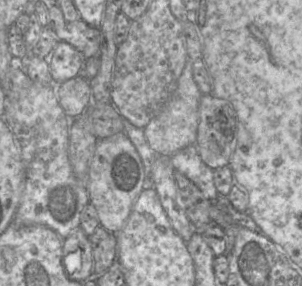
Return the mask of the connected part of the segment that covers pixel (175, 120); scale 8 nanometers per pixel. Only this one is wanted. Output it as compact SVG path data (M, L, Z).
M188 58L169 100L143 129L147 143L156 155L171 157L179 150L196 144L199 123L199 103L202 93L193 77L192 62Z

